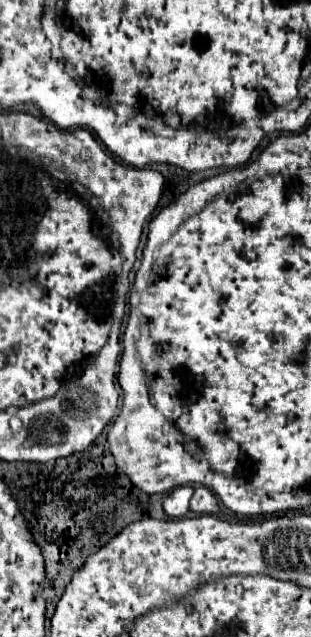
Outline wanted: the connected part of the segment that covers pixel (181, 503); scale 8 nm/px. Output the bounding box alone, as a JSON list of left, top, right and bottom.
[164,486,194,518]

